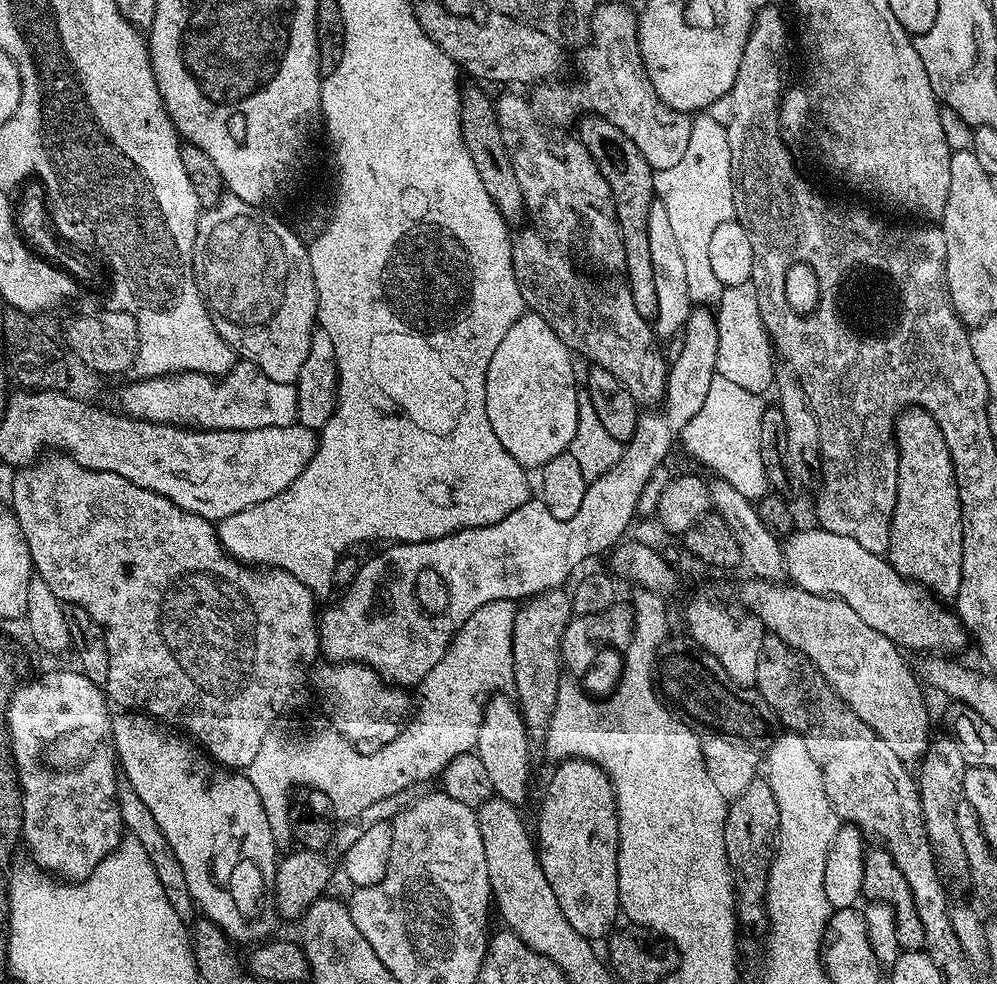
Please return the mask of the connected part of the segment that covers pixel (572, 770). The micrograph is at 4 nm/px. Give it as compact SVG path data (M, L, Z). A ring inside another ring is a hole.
M562 760L555 765L552 772L552 781L548 784L548 789L544 792L544 801L540 804L540 817L536 820L536 830L534 826L534 840L538 845L538 855L540 865L558 898L558 906L562 906L562 914L566 914L566 922L578 930L578 934L585 936L590 942L603 941L605 937L613 931L616 916L621 915L620 899L618 898L618 862L616 861L616 851L618 850L618 814L616 813L616 792L612 789L610 778L596 765L589 760Z

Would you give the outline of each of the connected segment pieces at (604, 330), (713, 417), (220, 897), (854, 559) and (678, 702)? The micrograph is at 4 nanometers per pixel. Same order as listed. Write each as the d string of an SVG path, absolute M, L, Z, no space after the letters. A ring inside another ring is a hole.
M523 228L512 236L512 265L525 309L544 319L577 357L585 356L589 365L614 374L614 378L633 395L637 404L659 405L668 385L670 364L667 359L664 361L656 345L658 337L653 325L638 314L627 286L606 289L604 301L596 308L575 266L562 253L555 252L539 231L536 233L532 228Z
M717 374L714 382L710 382L710 394L706 394L706 402L702 402L702 410L700 411L702 421L704 420L702 434L708 440L708 458L704 464L709 461L712 464L716 464L716 470L720 468L720 471L715 475L730 482L734 486L734 490L738 490L738 494L742 494L753 502L759 501L761 496L769 495L770 492L766 466L762 462L762 450L760 449L762 414L766 404L765 401L762 402L760 400L763 399L757 393L750 390L742 390L742 386L738 386L735 382L730 382L730 378L722 378Z
M120 710L113 715L112 742L123 779L128 780L130 786L134 786L134 794L138 794L138 798L142 798L142 802L146 802L146 810L150 810L150 814L154 814L154 822L158 822L158 830L162 830L162 834L166 834L166 842L170 842L170 850L174 850L178 862L182 862L182 874L186 874L186 886L190 886L193 905L199 911L201 908L204 911L201 913L207 919L214 921L220 927L221 932L237 945L249 944L252 946L263 941L269 933L267 934L267 926L260 921L260 907L264 904L264 891L266 893L269 891L271 882L276 876L278 849L274 842L274 834L270 834L270 821L266 819L266 810L262 810L262 798L258 798L258 790L254 790L247 775L240 770L217 766L212 757L197 747L191 739L185 738L179 731L173 730L169 725L139 710Z
M813 526L805 532L796 530L783 541L786 576L795 587L819 596L835 596L866 626L886 634L897 648L917 648L923 654L935 650L940 654L956 654L959 648L970 644L970 633L955 611L938 607L928 589L911 583L897 574L884 556L870 554L854 538L842 538L842 534L827 532L825 528Z
M675 636L665 640L656 654L654 683L660 701L672 711L673 716L701 737L721 736L747 744L761 754L767 753L778 735L778 721L770 702L766 702L755 687L735 684L730 674L722 670L714 654L690 638Z

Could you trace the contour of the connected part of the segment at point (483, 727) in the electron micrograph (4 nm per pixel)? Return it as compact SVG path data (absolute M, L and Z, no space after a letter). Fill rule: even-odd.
M500 695L489 696L488 703L484 705L474 751L478 758L482 758L482 766L486 770L486 775L490 777L493 793L506 802L520 806L528 796L529 761L532 758L528 750L530 747L528 727L524 724L515 699L511 695Z

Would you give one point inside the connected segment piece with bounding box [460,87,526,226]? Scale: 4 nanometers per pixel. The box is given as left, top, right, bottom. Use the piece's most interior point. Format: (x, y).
(481, 135)

